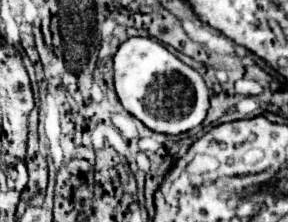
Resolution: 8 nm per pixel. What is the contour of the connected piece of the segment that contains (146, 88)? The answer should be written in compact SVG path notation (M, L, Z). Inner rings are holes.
M130 37L118 48L114 82L122 106L144 126L162 134L182 134L200 126L210 106L210 94L202 76L152 37Z

